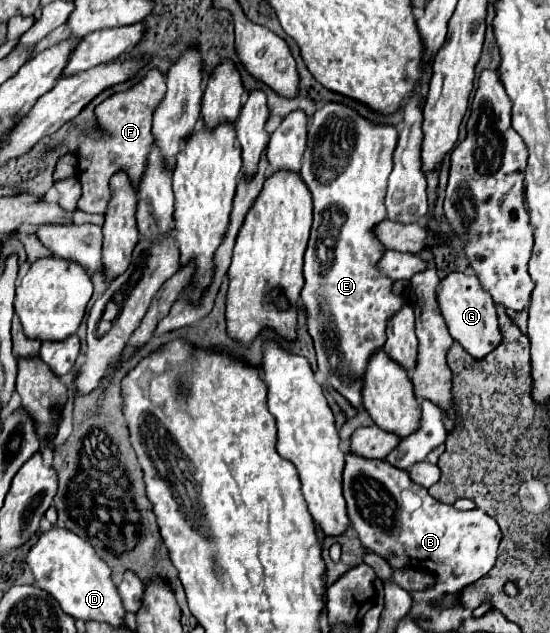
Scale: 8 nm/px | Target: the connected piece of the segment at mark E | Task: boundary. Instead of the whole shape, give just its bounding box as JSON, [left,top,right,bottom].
[301,102,405,408]

